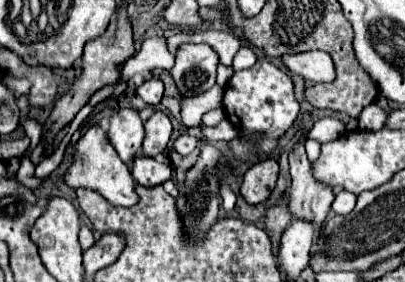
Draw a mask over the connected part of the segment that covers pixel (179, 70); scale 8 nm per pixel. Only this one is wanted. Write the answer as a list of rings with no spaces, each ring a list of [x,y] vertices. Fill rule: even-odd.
[[[182,44],[176,50],[170,76],[180,96],[196,96],[216,84],[218,54],[208,44]]]

